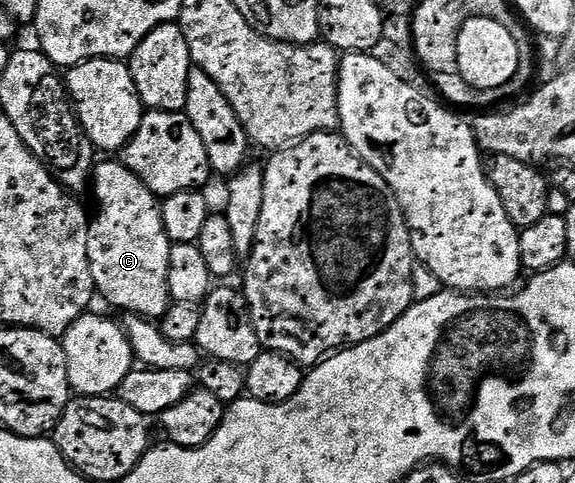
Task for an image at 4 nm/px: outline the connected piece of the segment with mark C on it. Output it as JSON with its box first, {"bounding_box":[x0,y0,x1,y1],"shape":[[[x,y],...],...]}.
{"bounding_box":[87,159,173,319],"shape":[[[103,159],[94,166],[93,169],[93,185],[95,181],[95,201],[99,204],[99,210],[96,211],[95,217],[90,218],[87,226],[87,254],[89,255],[89,267],[93,275],[93,283],[95,284],[98,296],[104,297],[111,305],[116,305],[119,309],[128,309],[126,312],[131,315],[138,315],[148,319],[161,319],[165,315],[165,311],[173,304],[171,300],[171,292],[169,291],[169,255],[171,254],[172,242],[167,237],[167,232],[163,226],[163,210],[160,202],[154,193],[149,191],[149,187],[145,187],[145,183],[133,171],[129,171],[129,167],[123,164],[119,159]]]}

